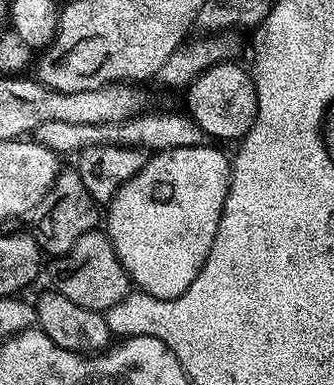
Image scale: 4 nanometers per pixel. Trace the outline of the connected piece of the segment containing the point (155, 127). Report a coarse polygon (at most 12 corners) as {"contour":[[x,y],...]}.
{"contour":[[154,110],[104,124],[40,124],[60,156],[95,148],[161,152],[207,143],[185,113]]}

